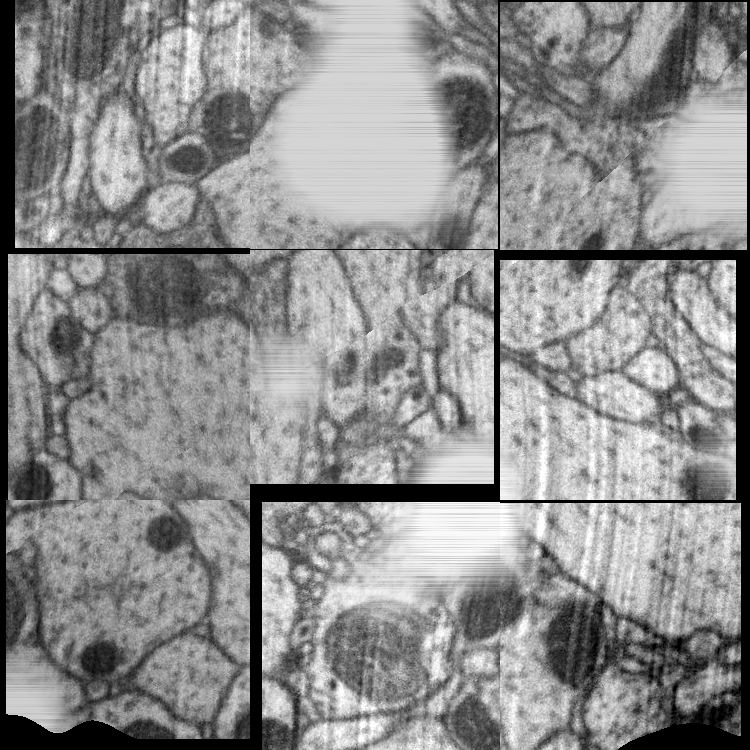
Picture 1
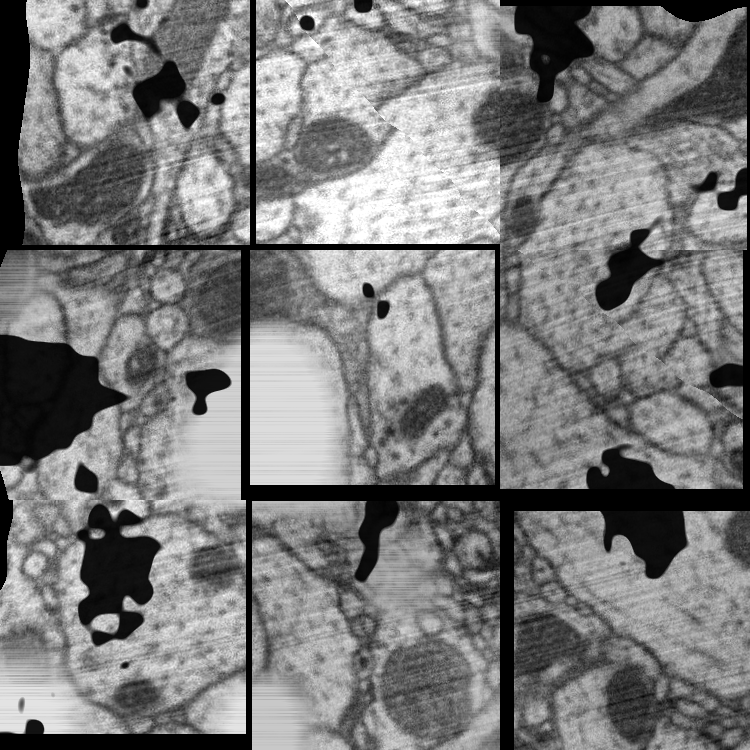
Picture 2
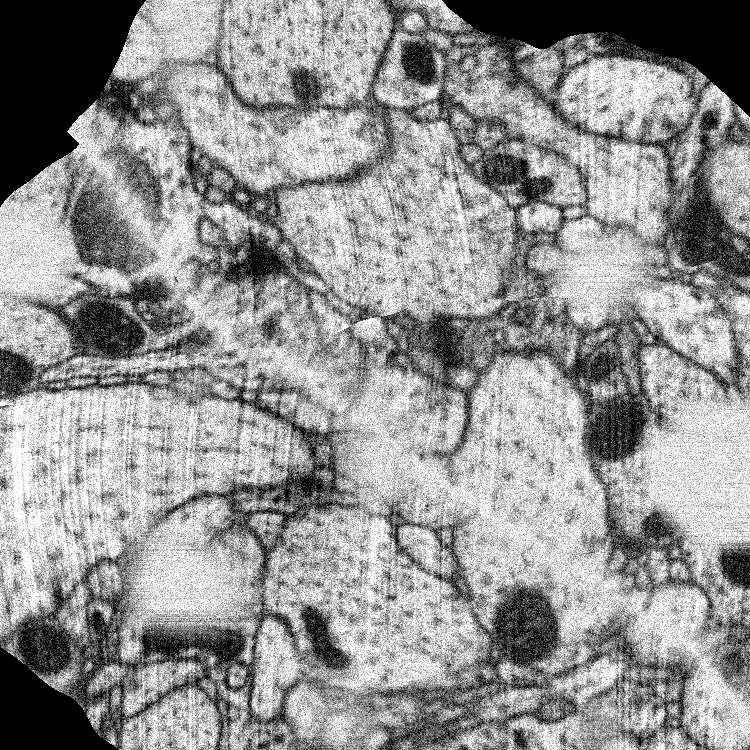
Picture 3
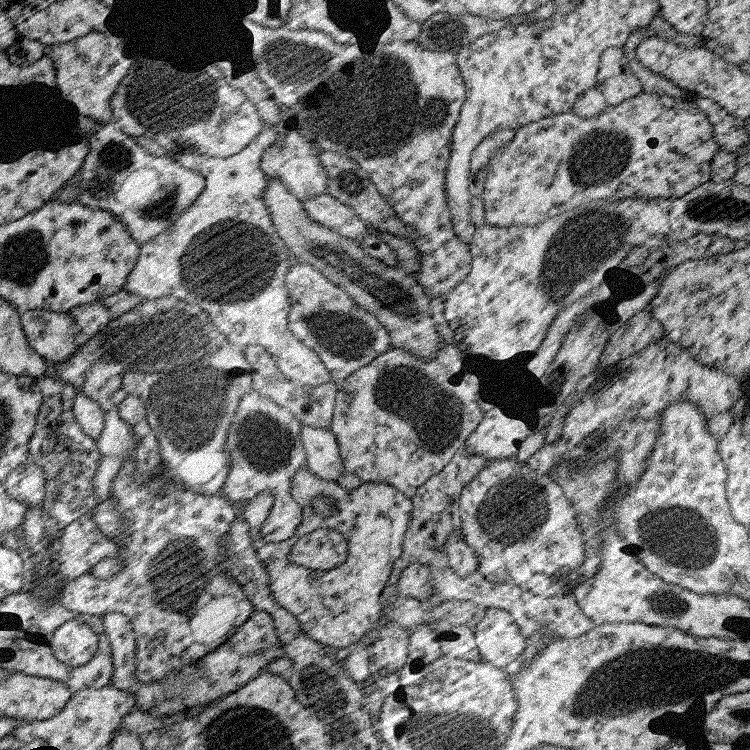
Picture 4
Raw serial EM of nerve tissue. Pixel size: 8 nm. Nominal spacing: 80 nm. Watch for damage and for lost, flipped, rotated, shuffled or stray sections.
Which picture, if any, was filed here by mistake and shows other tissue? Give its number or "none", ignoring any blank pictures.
4

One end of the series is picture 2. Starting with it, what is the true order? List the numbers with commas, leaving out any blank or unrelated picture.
2, 1, 3

